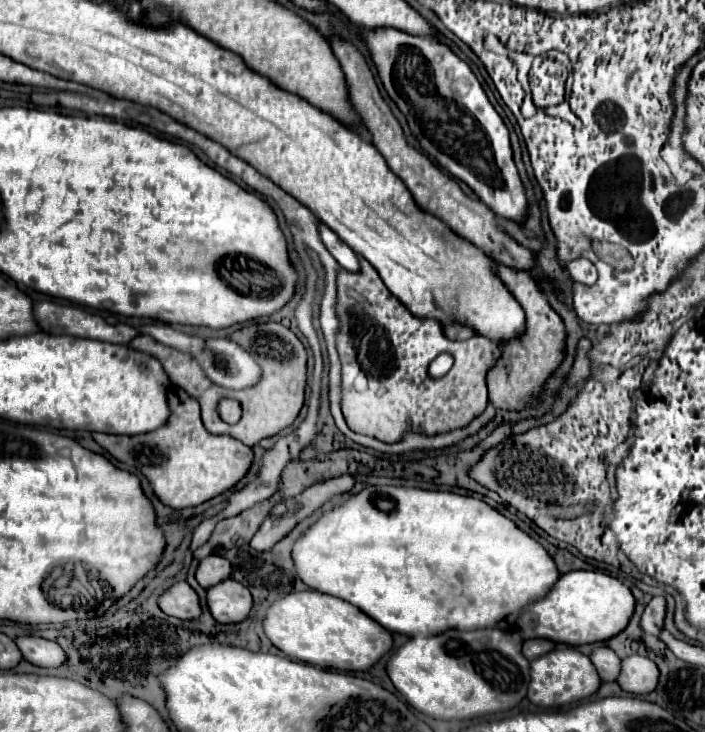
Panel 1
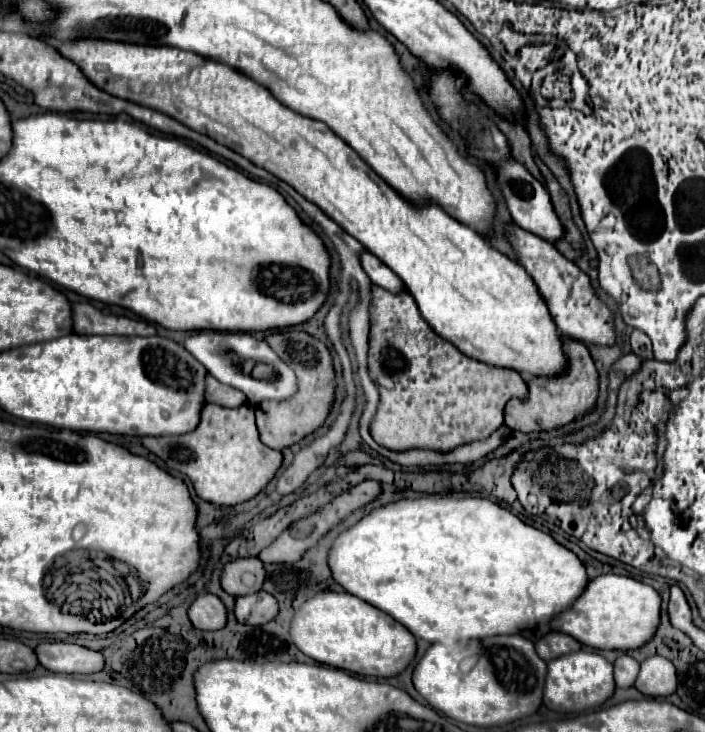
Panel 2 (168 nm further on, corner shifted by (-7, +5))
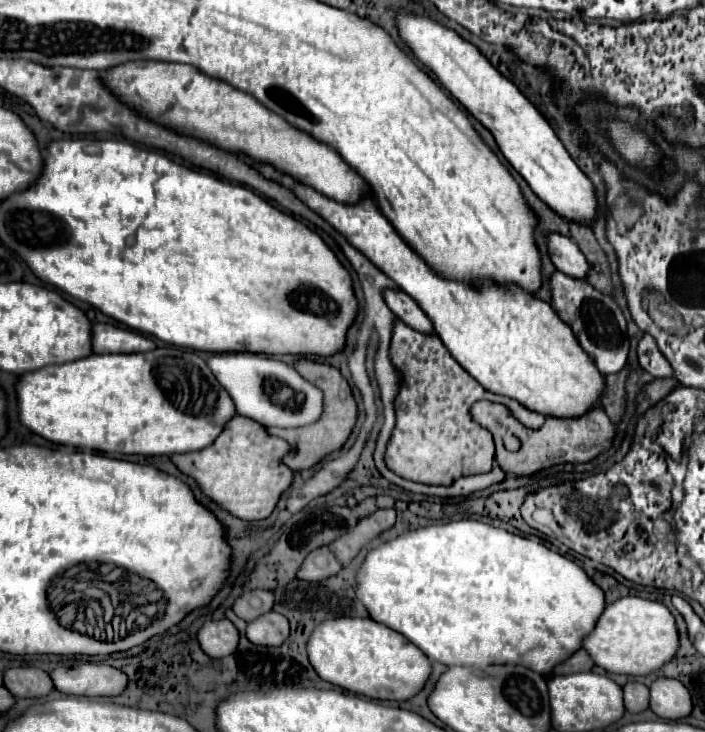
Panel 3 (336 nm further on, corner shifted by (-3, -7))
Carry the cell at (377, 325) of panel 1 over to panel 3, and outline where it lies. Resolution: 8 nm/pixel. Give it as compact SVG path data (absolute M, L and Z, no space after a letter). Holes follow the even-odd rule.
M395 320L391 332L389 358L399 372L399 392L395 396L397 424L391 432L385 464L395 474L423 484L451 484L461 476L483 474L491 470L495 458L493 436L471 418L471 406L477 400L505 404L513 416L527 428L541 428L545 416L533 412L513 398L487 392L471 378L447 352L435 334L423 334Z

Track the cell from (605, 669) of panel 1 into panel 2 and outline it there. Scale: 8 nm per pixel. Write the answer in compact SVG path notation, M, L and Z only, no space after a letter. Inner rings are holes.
M627 654L617 658L615 662L615 682L619 688L629 688L635 684L639 674L639 662Z

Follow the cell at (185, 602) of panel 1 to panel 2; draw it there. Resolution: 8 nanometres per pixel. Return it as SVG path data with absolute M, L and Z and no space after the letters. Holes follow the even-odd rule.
M205 594L191 604L189 618L197 630L221 630L227 624L227 608L217 596Z

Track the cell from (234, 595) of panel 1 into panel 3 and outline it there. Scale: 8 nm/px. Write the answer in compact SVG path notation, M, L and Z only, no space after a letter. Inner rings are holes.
M267 612L247 624L247 638L259 646L279 646L289 636L289 622L283 614Z

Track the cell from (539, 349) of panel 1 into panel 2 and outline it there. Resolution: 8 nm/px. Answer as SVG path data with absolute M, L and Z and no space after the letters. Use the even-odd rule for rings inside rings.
M565 340L567 342L567 356L569 356L569 372L559 378L525 378L529 384L529 398L517 400L511 398L505 404L505 426L515 432L547 432L561 426L567 426L585 414L597 404L599 398L599 374L595 362L585 344Z

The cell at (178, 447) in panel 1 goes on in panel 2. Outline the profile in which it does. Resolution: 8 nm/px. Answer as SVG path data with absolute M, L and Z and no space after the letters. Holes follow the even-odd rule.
M207 404L203 408L201 422L193 432L181 436L141 438L141 442L169 468L187 474L199 498L221 506L237 506L257 496L261 490L265 490L283 462L283 454L279 450L267 448L259 440L255 408L249 404L233 410L217 404Z

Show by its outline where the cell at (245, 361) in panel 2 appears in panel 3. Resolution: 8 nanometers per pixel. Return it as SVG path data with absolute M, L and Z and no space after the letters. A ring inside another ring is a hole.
M225 352L207 358L211 372L217 376L219 384L229 392L235 402L237 414L257 420L263 426L277 428L297 428L313 424L323 410L323 394L319 388L303 380L293 368L281 360L265 358L251 352ZM269 382L269 394L265 384ZM273 386L285 386L285 394L273 394Z

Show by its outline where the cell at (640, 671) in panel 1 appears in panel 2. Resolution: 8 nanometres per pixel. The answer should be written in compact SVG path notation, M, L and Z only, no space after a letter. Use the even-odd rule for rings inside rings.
M651 656L641 664L635 688L651 698L667 698L677 690L677 672L663 656Z

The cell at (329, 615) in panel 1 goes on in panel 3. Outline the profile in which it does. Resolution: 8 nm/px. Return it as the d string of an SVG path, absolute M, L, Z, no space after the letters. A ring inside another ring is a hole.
M371 618L323 620L307 640L307 656L323 680L375 700L407 700L431 674L429 658L415 644Z

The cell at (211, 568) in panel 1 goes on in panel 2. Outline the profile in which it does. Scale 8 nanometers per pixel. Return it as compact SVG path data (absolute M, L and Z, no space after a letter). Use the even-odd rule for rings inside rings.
M239 558L223 568L221 586L231 596L255 594L263 588L265 566L259 558Z

